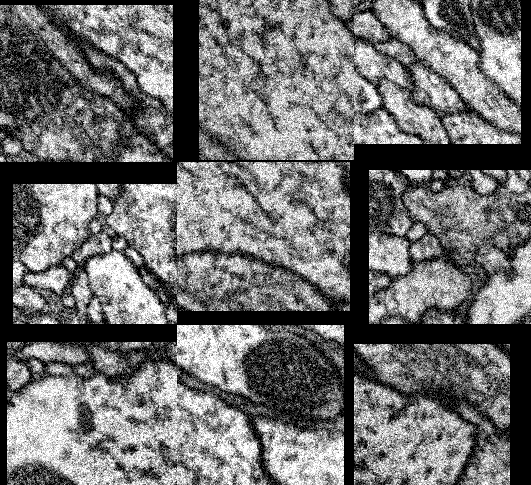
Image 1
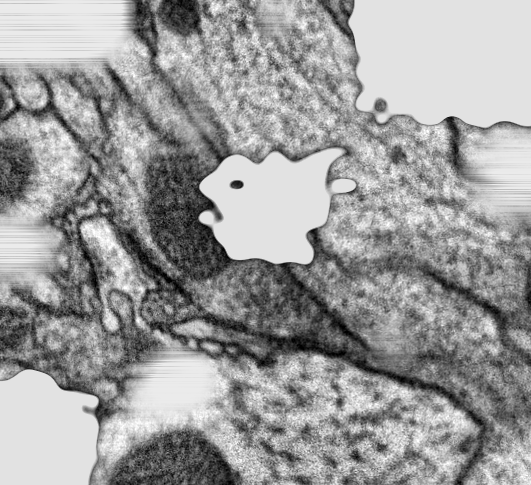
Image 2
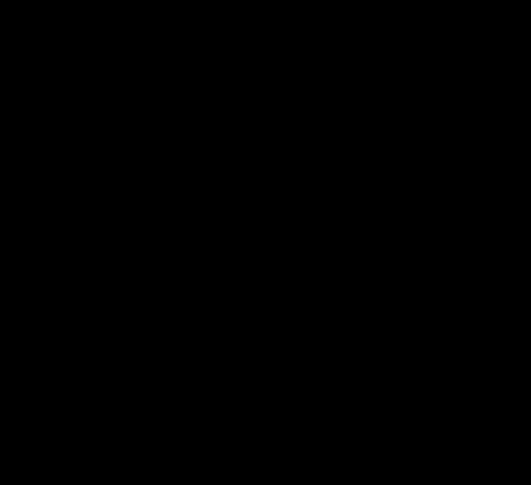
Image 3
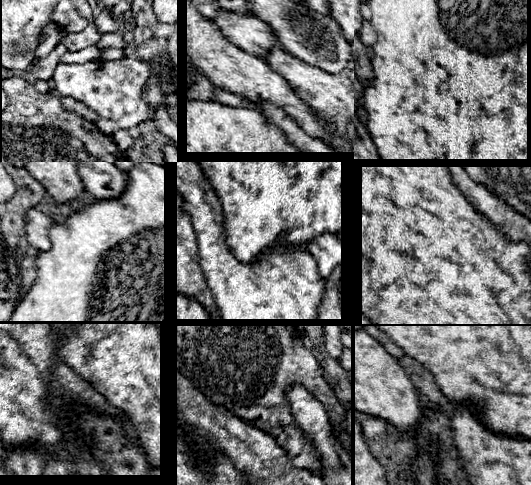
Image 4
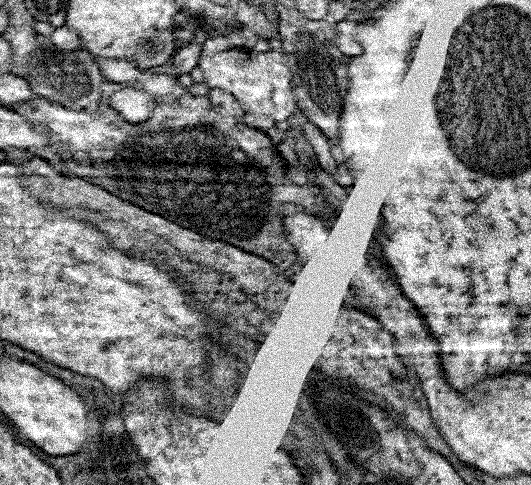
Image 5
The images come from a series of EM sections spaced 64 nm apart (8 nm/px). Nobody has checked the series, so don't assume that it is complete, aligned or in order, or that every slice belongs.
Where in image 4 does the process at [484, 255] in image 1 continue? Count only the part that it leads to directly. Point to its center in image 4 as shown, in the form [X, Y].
[36, 232]

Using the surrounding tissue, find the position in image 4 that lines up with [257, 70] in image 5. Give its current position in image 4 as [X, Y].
[109, 79]

